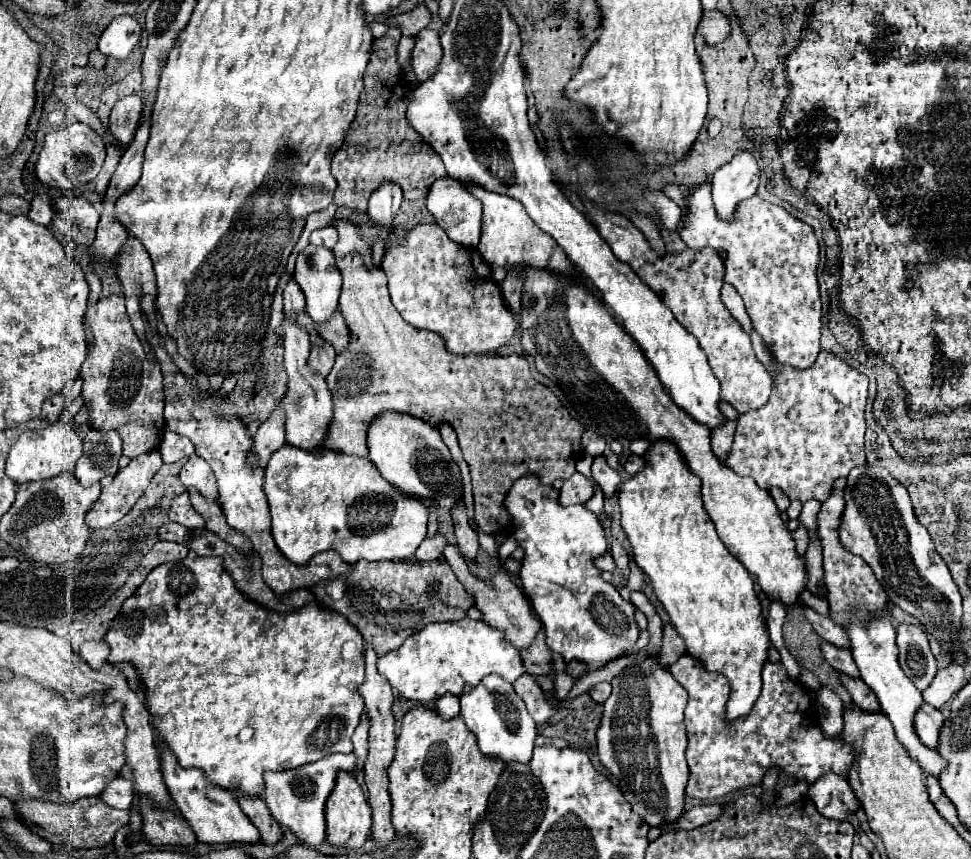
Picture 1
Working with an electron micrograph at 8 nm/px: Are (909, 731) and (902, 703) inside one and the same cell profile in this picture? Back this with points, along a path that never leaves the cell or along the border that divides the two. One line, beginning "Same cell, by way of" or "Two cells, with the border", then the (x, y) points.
Same cell, by way of (907, 717)

